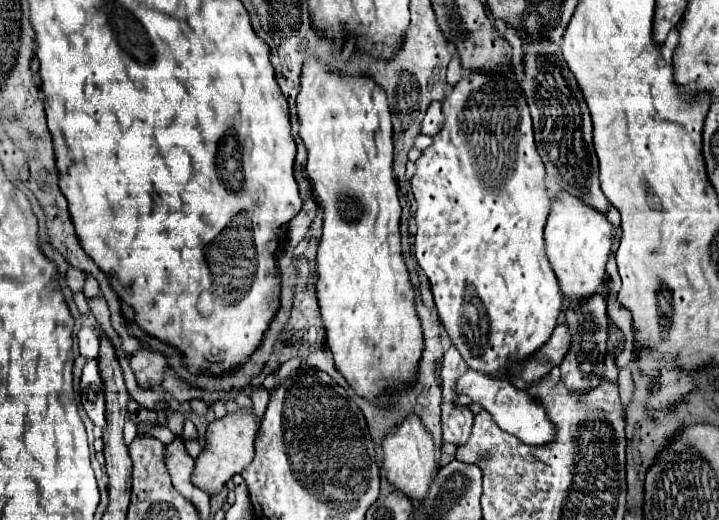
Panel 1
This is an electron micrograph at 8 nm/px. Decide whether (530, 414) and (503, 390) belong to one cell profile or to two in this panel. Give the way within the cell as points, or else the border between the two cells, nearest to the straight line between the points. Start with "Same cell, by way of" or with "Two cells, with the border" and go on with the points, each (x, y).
Same cell, by way of (521, 398)

